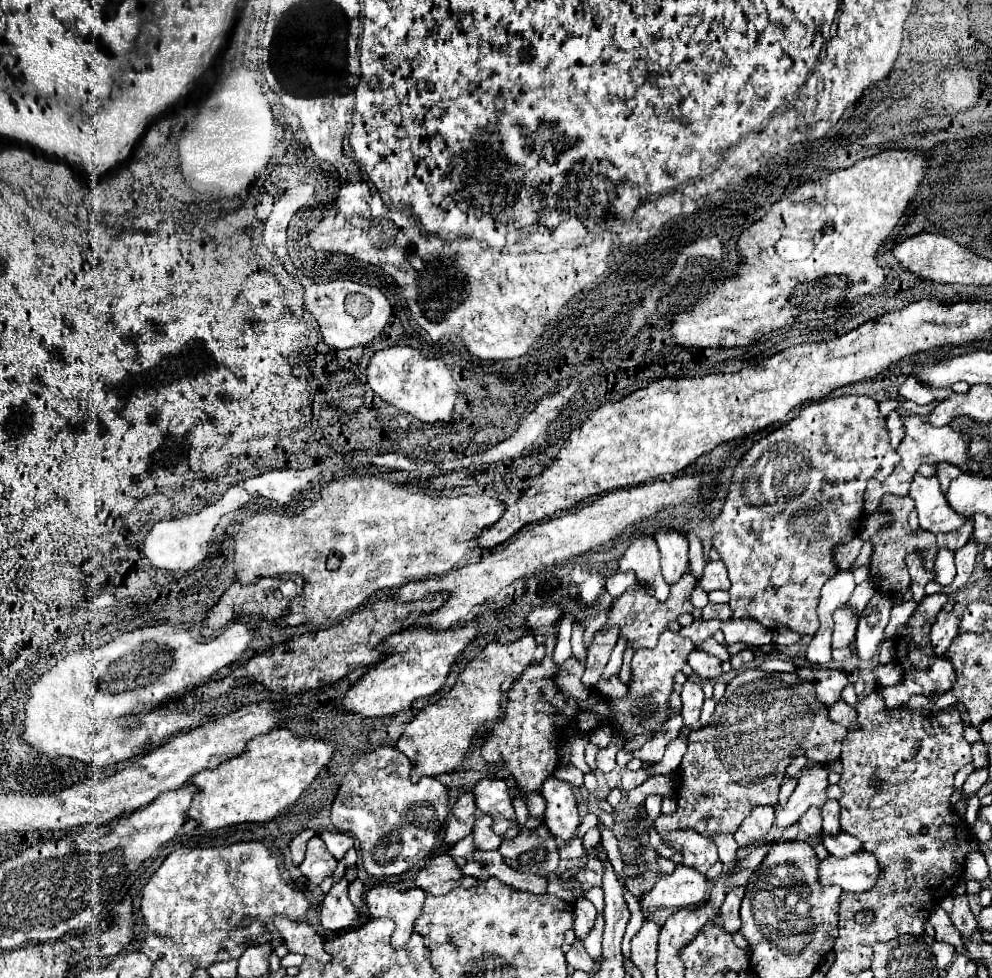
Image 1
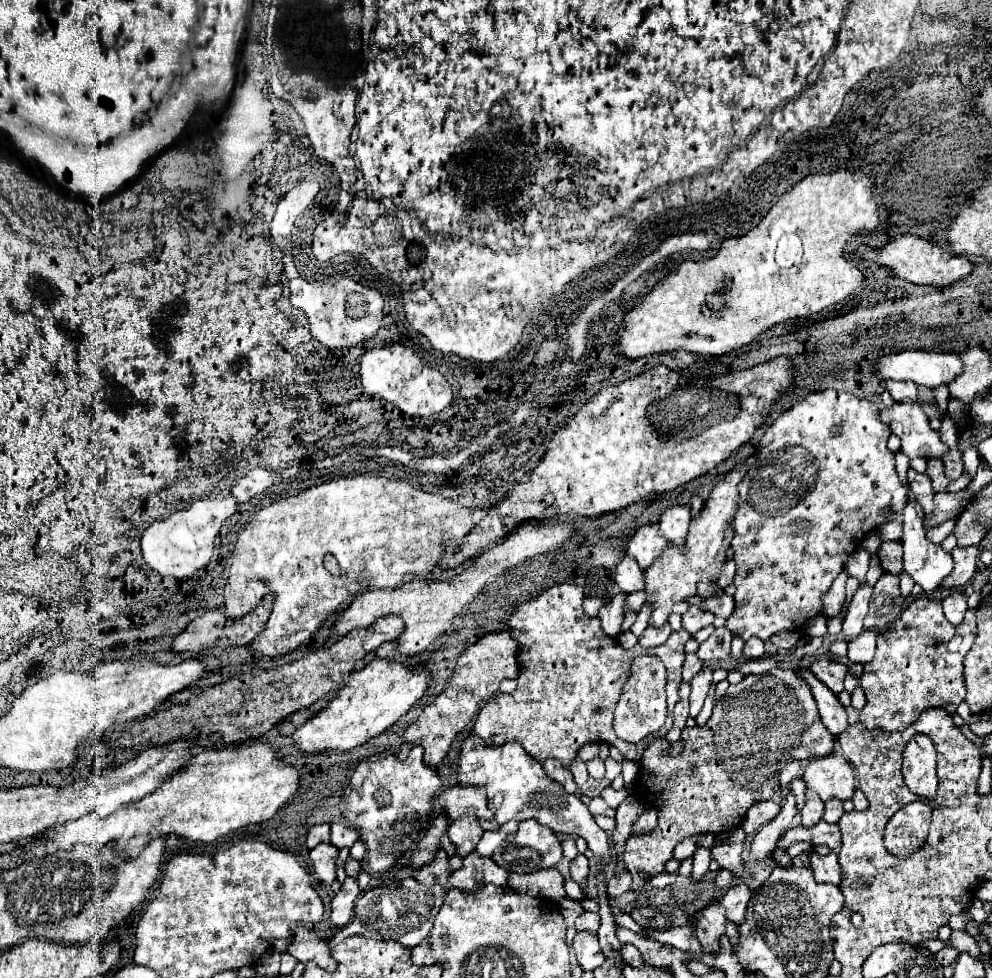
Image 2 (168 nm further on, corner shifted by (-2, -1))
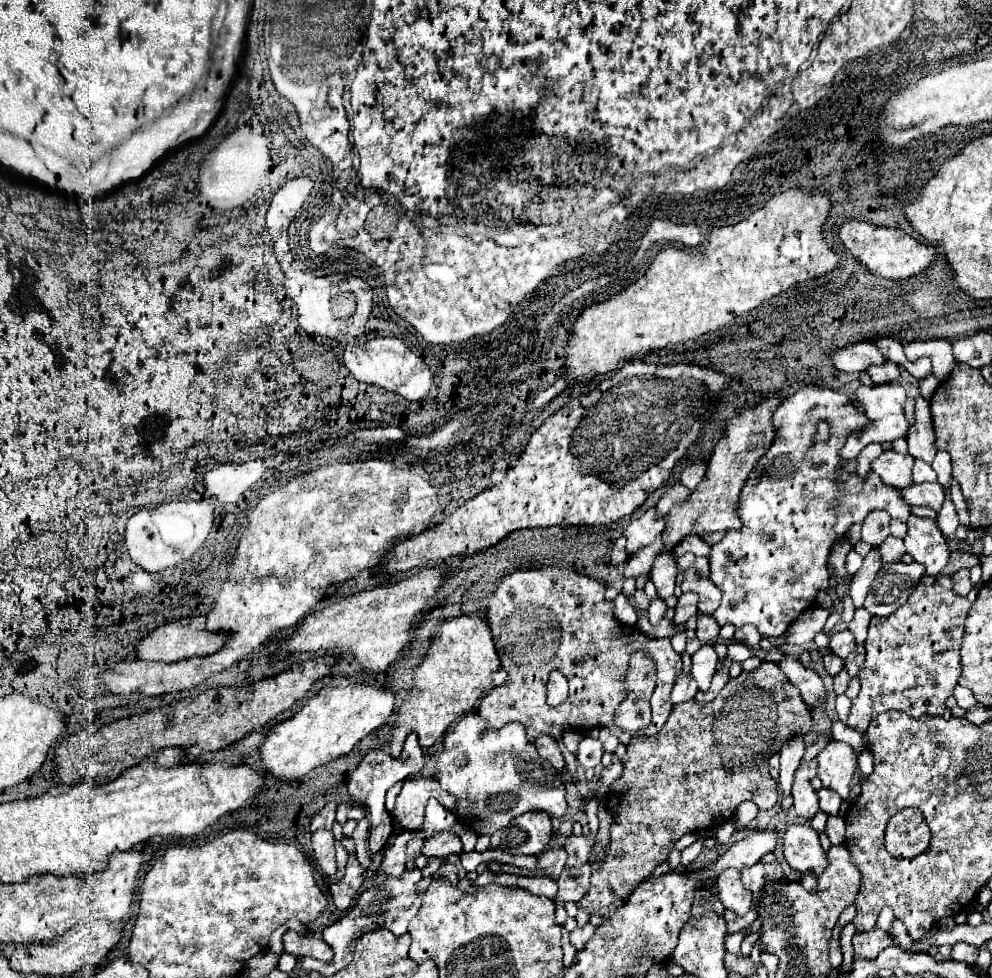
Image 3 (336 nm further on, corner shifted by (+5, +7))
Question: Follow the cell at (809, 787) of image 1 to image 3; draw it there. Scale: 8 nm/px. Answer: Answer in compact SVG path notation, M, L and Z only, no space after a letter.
M832 740L818 756L818 778L824 788L832 788L844 801L849 800L850 780L858 768L858 754L852 746Z

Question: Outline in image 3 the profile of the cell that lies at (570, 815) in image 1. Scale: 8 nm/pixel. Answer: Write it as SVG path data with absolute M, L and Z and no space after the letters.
M538 736L536 740L534 740L534 746L536 746L536 750L538 750L538 754L544 758L544 760L548 760L556 770L564 770L564 756L562 756L562 752L560 752L560 746L558 746L558 742L556 740L552 740L552 736Z

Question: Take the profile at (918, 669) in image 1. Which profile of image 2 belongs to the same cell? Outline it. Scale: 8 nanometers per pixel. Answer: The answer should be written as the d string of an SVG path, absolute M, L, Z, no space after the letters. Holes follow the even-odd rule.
M919 596L905 612L877 638L875 658L865 664L861 686L867 704L859 714L859 722L867 730L899 732L911 726L923 710L943 708L949 714L965 700L963 658L975 638L973 620L951 626L943 614L941 600ZM959 640L959 650L953 650Z

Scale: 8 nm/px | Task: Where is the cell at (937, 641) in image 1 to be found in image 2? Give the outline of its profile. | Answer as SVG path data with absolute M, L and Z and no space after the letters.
M953 590L943 600L943 610L945 610L945 616L951 624L961 624L965 610L967 610L967 596L961 590Z

